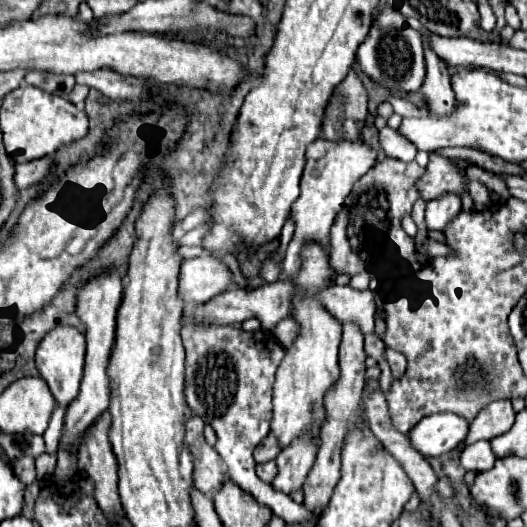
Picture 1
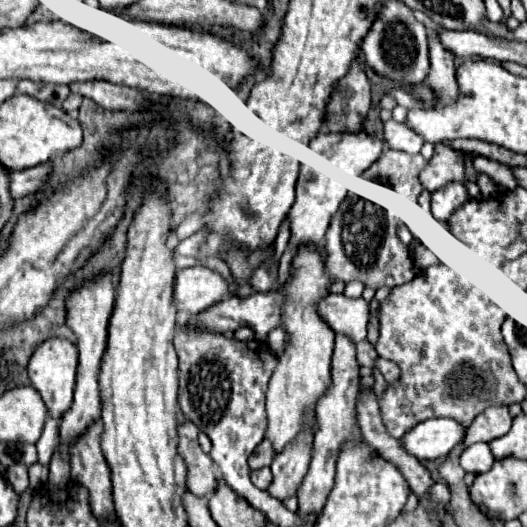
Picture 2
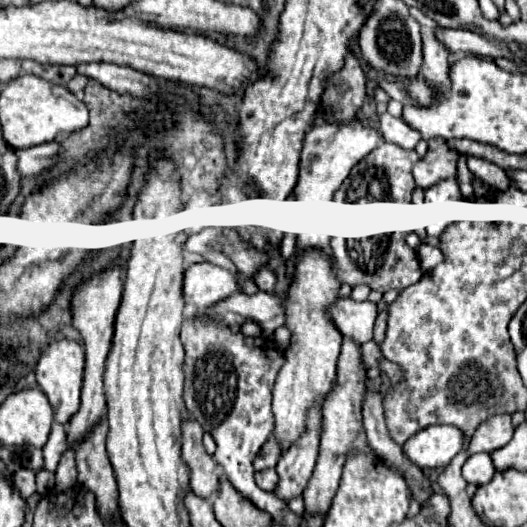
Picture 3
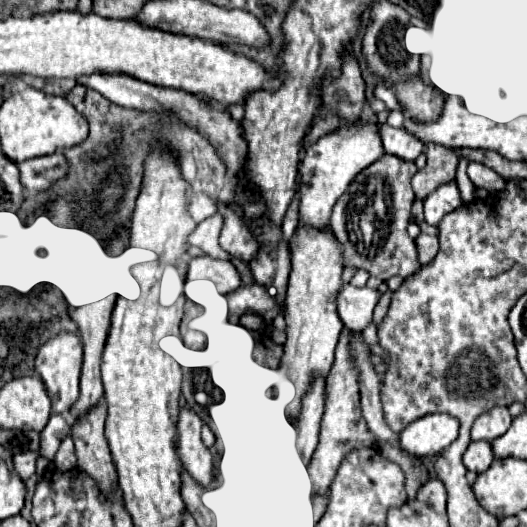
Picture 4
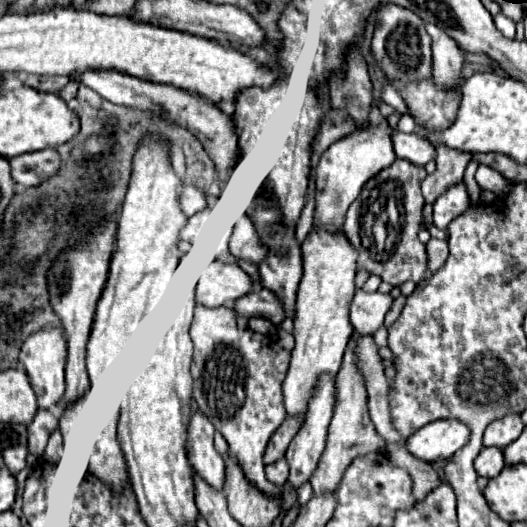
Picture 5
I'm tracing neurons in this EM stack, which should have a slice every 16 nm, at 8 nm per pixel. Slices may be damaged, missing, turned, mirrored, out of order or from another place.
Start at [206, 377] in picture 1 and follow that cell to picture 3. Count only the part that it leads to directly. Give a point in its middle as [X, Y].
[230, 378]

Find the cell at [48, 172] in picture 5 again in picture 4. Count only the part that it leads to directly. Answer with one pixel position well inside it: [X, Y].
[40, 174]

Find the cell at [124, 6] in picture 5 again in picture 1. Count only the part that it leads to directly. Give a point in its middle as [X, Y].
[105, 2]

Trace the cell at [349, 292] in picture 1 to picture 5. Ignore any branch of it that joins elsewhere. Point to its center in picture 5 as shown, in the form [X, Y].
[368, 311]

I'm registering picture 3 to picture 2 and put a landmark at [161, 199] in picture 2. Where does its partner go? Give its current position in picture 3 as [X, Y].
[168, 180]

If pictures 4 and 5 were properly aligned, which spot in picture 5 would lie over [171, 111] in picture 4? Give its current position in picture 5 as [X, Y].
[161, 106]

